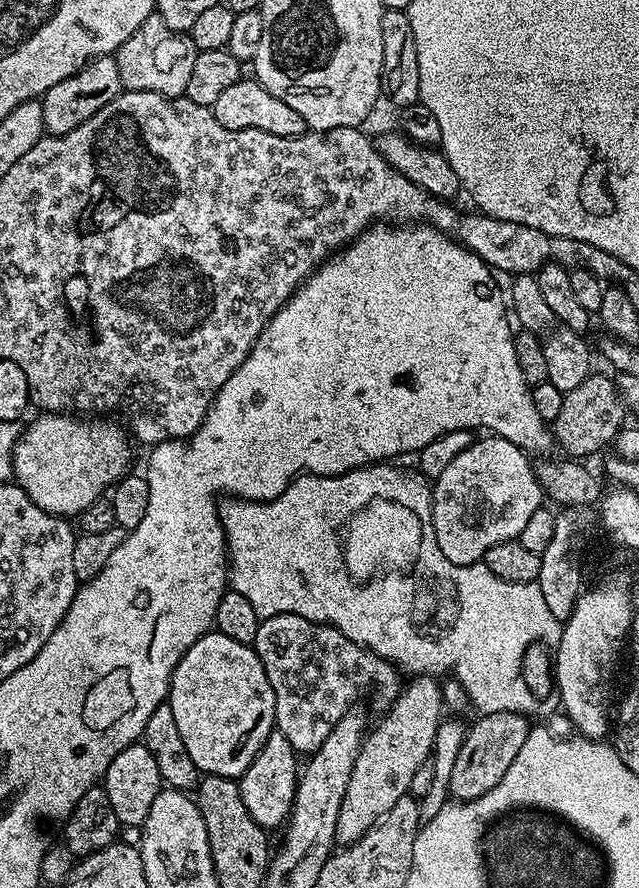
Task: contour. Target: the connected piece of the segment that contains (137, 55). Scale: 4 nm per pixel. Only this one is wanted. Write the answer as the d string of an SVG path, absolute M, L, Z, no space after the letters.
M153 14L114 53L118 62L118 78L129 92L157 92L163 96L183 97L197 51L191 35L170 30L160 16Z

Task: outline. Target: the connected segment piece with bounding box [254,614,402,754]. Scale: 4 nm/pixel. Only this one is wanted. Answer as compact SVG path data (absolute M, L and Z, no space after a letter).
M274 614L261 620L254 647L274 686L275 731L286 734L298 754L316 752L333 725L353 711L352 703L359 696L372 691L378 703L388 706L402 689L401 673L391 661L355 644L332 624L319 624L298 614Z

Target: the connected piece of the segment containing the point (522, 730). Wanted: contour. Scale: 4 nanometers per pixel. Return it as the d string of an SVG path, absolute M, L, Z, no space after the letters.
M499 712L498 714L483 714L465 731L462 750L458 750L458 758L454 761L454 770L450 774L448 787L451 799L456 802L482 798L510 770L510 762L522 750L530 731L529 717L523 712Z

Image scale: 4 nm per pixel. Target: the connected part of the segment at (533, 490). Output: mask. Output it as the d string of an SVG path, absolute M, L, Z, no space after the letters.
M484 434L434 478L432 521L442 554L458 566L483 561L490 546L517 539L534 510L545 503L529 453L501 436Z

